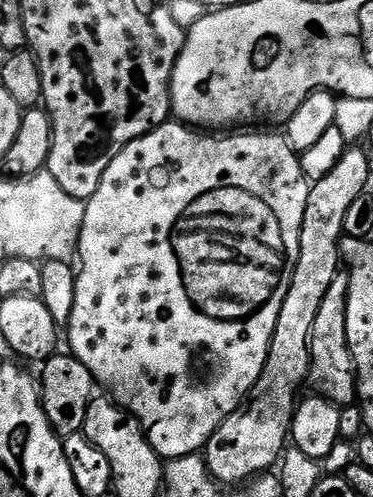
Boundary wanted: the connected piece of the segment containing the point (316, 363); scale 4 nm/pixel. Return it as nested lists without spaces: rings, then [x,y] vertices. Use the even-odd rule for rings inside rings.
[[[340,276],[333,284],[329,284],[329,292],[325,292],[325,300],[321,300],[321,312],[317,312],[317,320],[311,333],[311,373],[310,385],[315,385],[314,393],[342,408],[354,406],[357,402],[357,383],[355,381],[355,365],[351,359],[351,350],[347,347],[347,297],[350,281]]]

